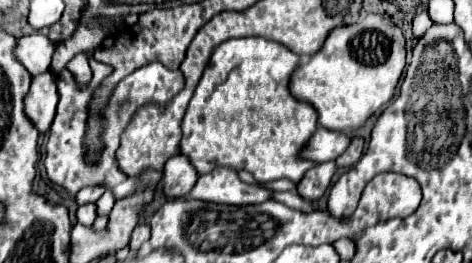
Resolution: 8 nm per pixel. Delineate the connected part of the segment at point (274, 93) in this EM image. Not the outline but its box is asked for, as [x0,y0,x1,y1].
[179,36,317,206]

